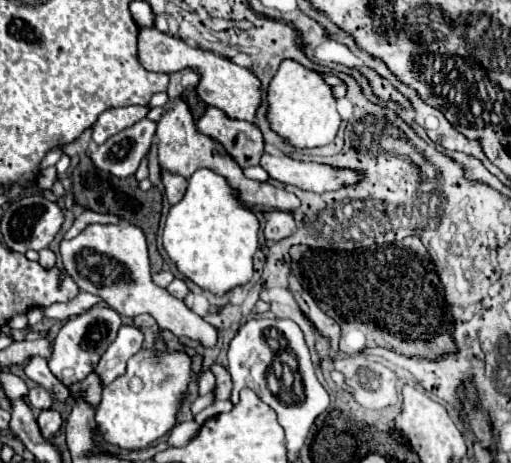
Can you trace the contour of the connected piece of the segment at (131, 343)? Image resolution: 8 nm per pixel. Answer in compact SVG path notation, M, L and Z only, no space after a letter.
M123 325L119 329L117 339L109 345L109 349L103 353L97 373L103 381L103 385L109 385L113 379L121 377L125 373L129 357L133 357L143 345L143 333L133 325Z

